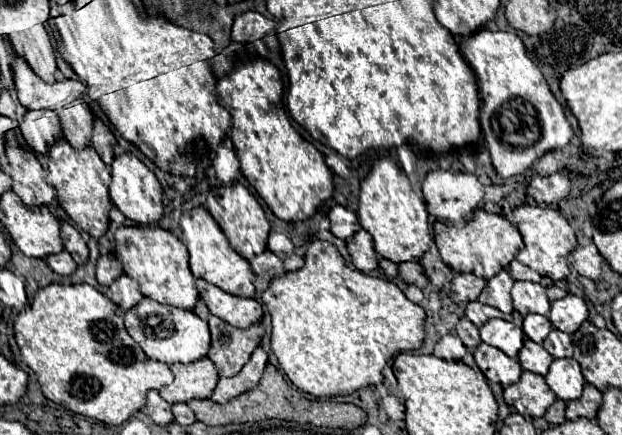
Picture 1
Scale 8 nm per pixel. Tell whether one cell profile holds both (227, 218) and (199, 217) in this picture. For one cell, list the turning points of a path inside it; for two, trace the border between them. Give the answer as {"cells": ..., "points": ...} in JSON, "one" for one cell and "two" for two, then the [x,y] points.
{"cells":"two","points":[[204,206],[225,232],[231,247],[241,257],[249,260]]}

